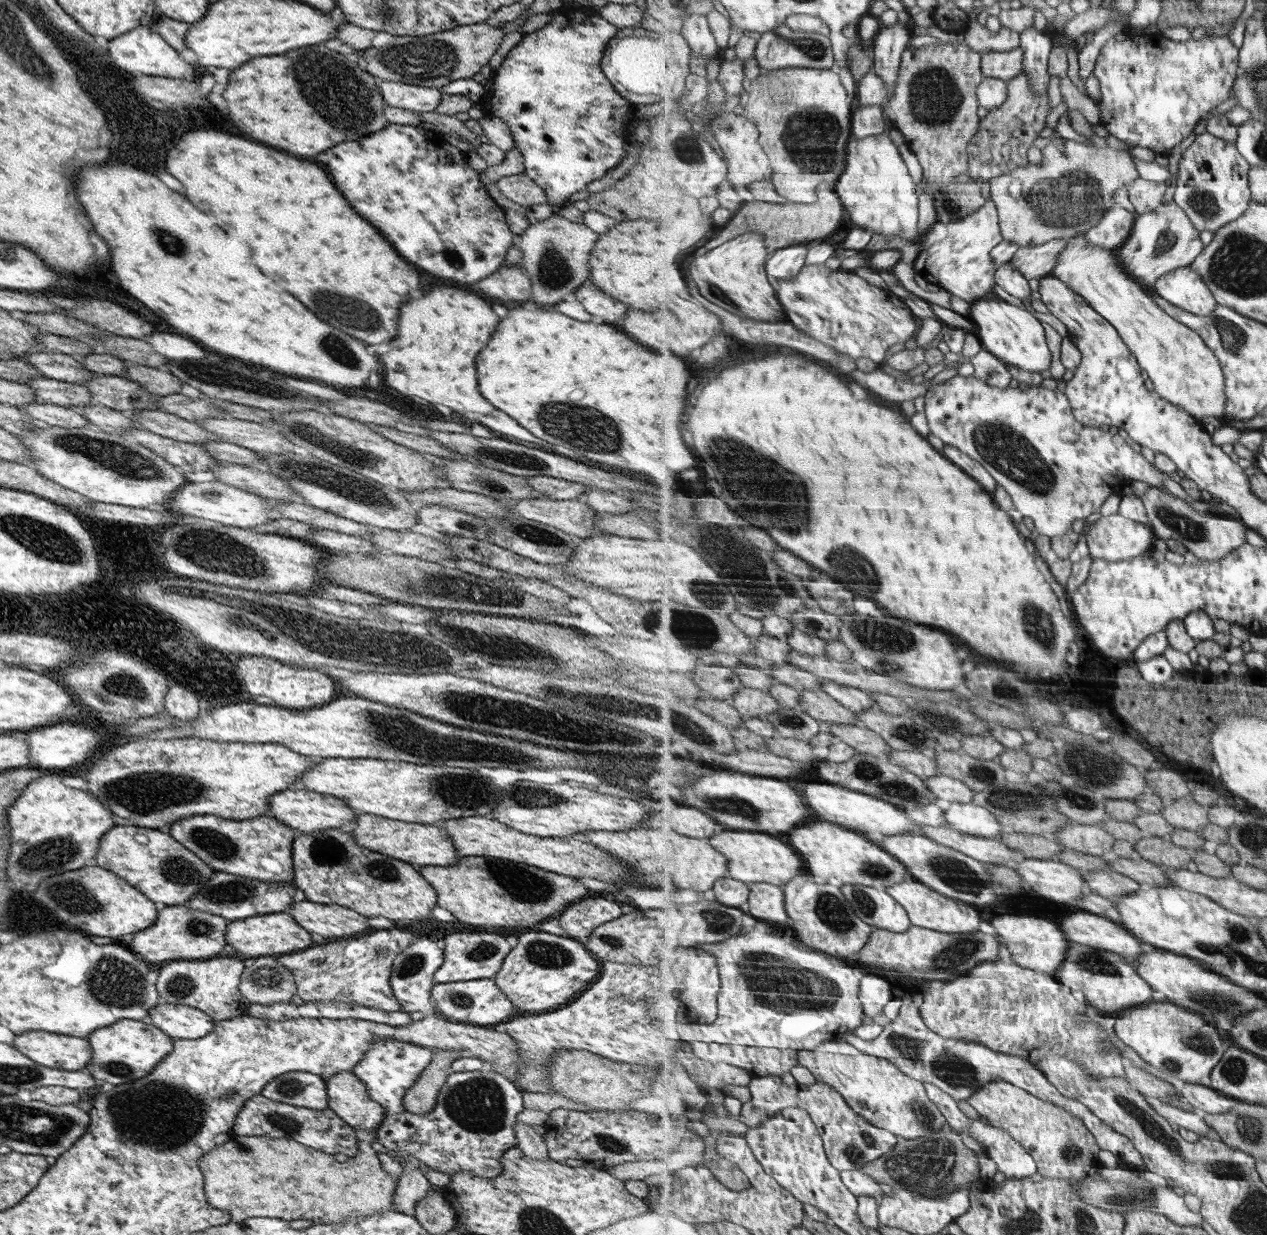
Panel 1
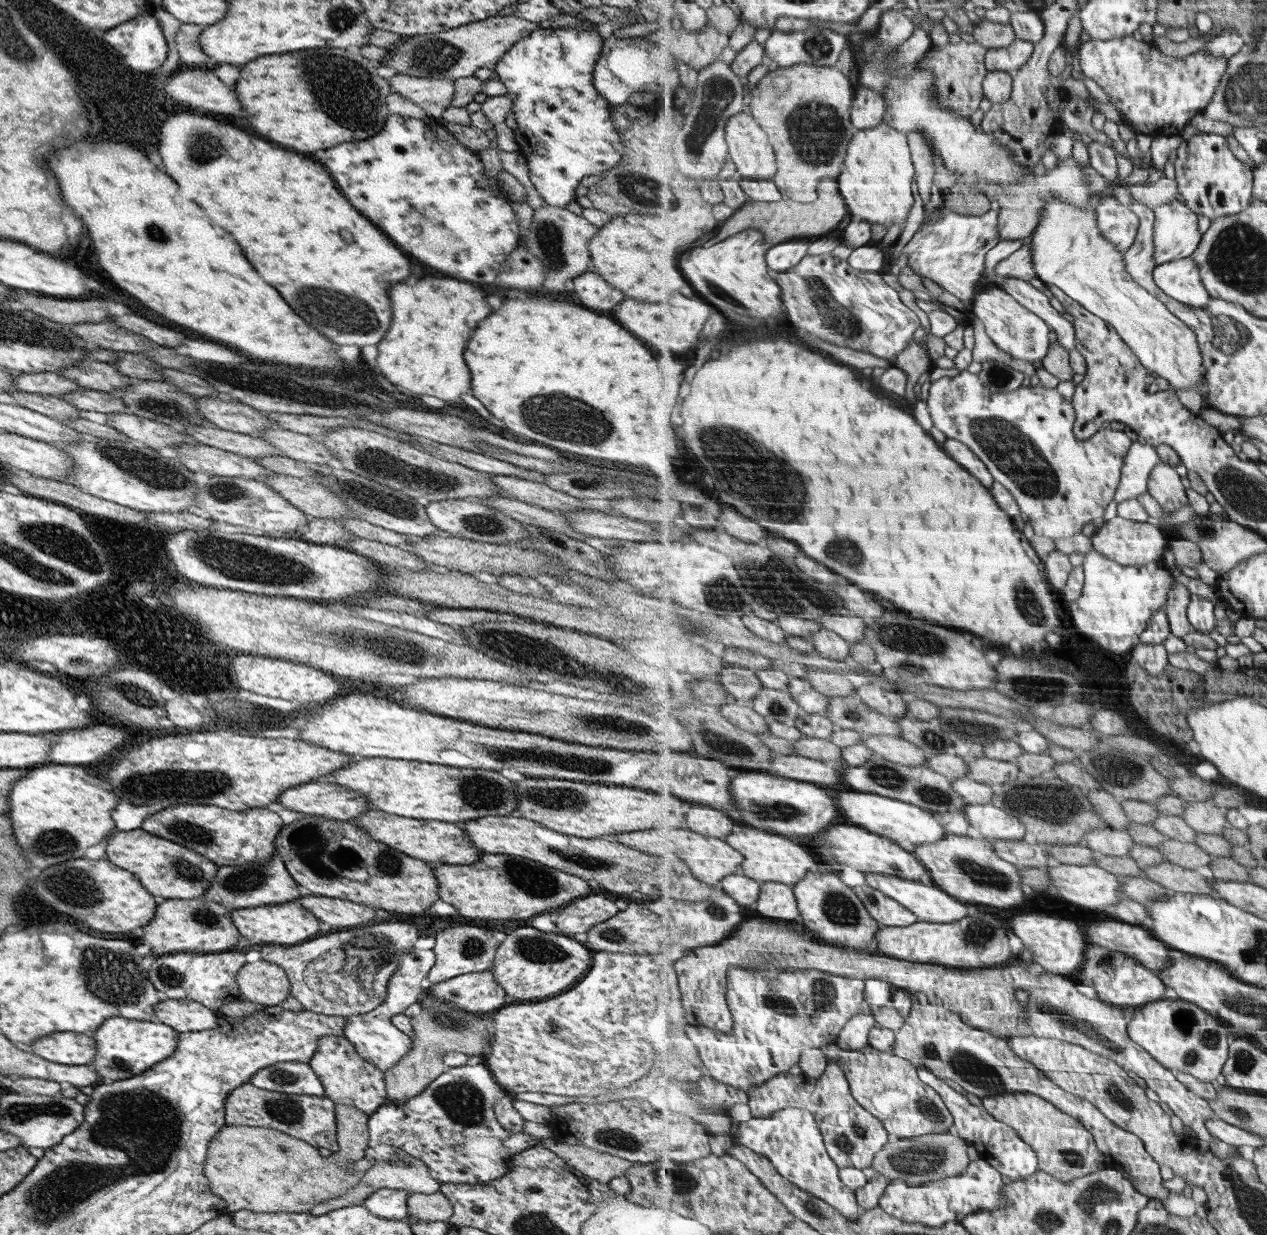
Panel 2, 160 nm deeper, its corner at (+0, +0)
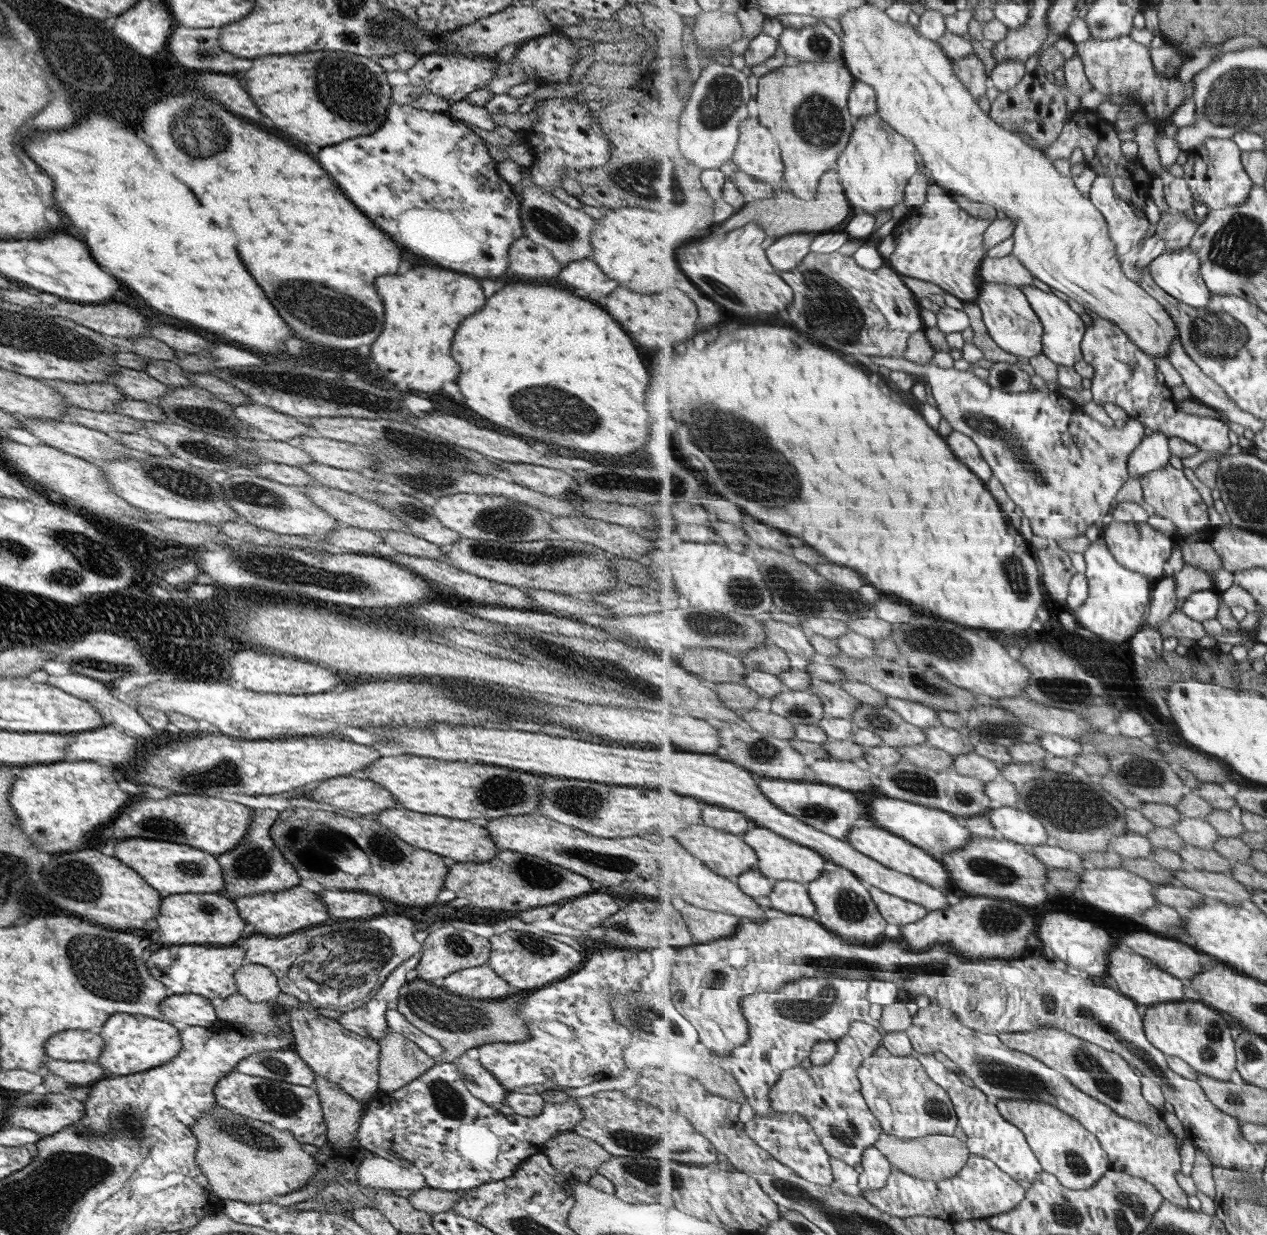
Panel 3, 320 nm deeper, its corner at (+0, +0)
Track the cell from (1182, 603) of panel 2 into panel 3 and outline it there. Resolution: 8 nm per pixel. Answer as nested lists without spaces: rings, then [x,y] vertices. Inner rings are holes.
[[[1186,564],[1181,571],[1175,575],[1178,585],[1177,593],[1177,610],[1183,610],[1183,604],[1187,604],[1187,598],[1194,592],[1204,590],[1216,590],[1213,573],[1207,572],[1203,567]]]

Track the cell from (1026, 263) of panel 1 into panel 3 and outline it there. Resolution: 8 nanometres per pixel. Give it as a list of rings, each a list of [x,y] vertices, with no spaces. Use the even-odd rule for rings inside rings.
[[[1013,254],[1004,258],[987,256],[981,264],[980,276],[987,283],[1010,284],[1020,288],[1031,286],[1036,277]]]

